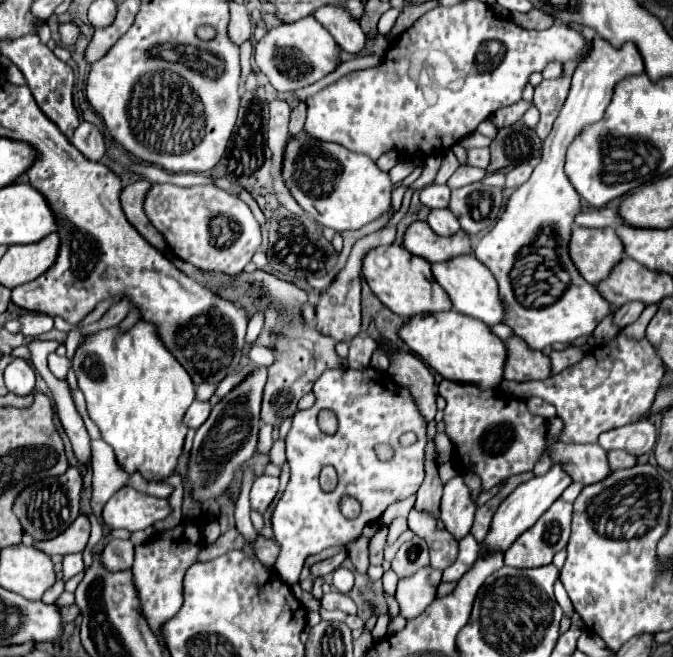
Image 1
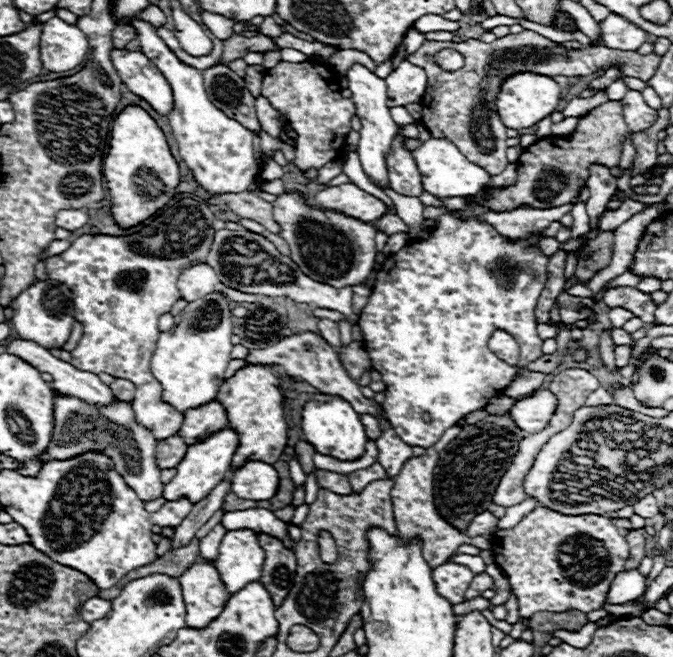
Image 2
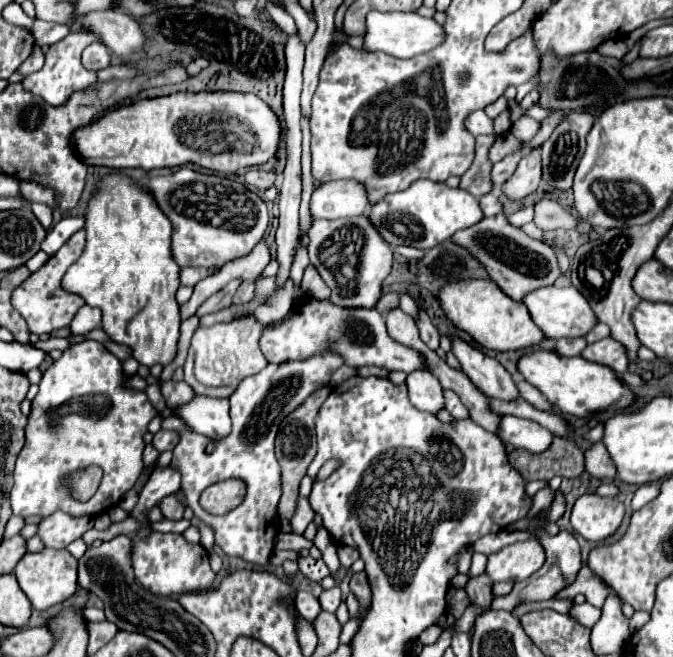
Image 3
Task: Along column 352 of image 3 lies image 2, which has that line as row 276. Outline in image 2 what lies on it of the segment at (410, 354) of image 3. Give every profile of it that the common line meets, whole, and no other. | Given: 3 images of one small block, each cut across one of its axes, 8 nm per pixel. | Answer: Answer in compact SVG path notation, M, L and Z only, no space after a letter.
M280 194L272 204L274 218L282 226L280 236L290 246L290 258L294 258L306 276L334 288L356 286L368 278L378 252L374 244L376 230L370 224L346 218L344 214L314 210L298 194Z

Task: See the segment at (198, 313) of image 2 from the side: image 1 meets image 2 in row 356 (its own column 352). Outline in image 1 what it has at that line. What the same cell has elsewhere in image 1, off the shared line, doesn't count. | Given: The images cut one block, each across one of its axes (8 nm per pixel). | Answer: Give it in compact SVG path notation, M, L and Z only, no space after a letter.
M298 132L284 148L284 182L294 200L318 224L336 232L360 230L390 210L390 176L364 154Z

